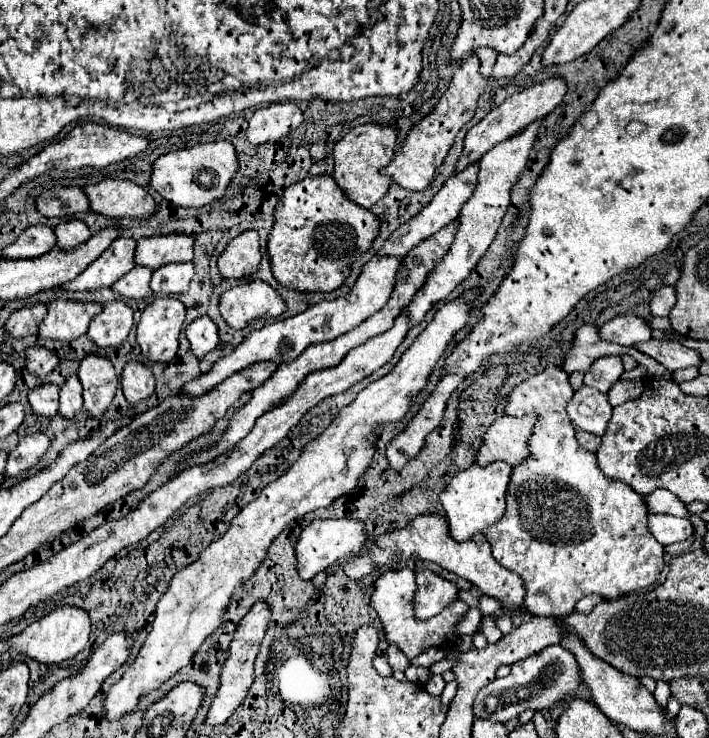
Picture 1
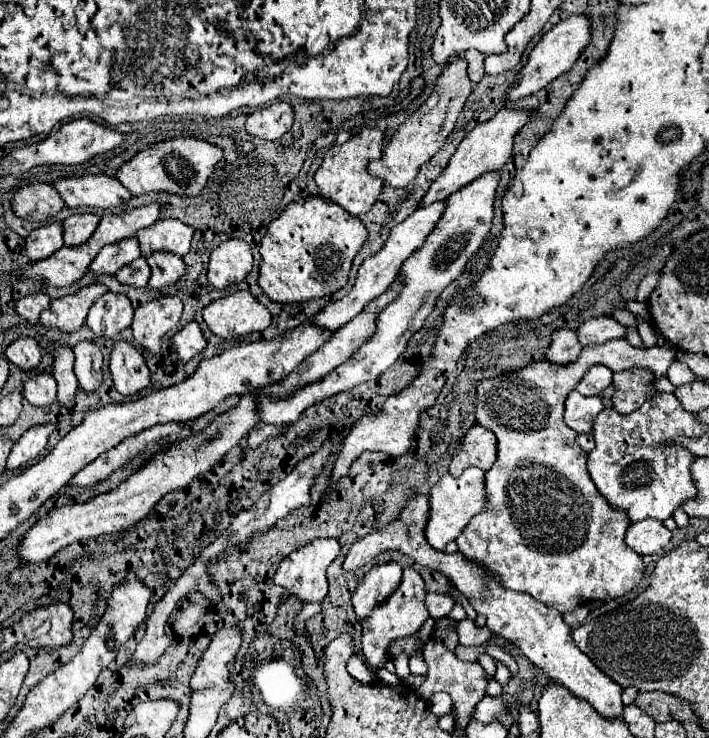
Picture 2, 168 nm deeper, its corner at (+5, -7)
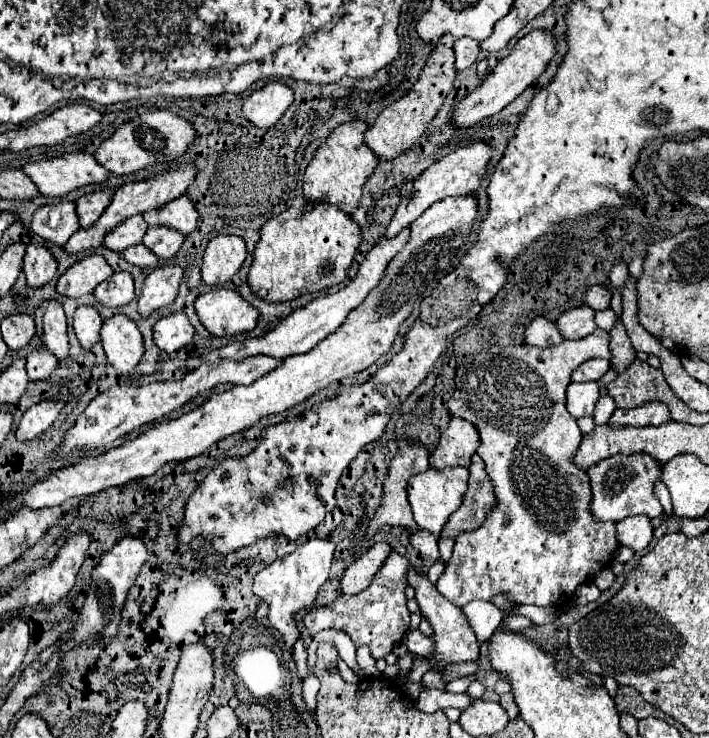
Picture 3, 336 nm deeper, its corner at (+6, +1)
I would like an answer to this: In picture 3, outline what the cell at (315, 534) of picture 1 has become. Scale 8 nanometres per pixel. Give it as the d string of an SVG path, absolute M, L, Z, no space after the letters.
M310 538L302 546L298 546L292 554L282 556L274 560L270 566L260 570L254 576L254 594L260 596L270 604L270 622L272 626L284 636L286 646L292 650L296 638L298 638L298 626L296 626L296 616L302 610L312 608L316 602L318 590L322 584L328 580L330 574L330 562L334 554L334 542L332 540L318 540Z

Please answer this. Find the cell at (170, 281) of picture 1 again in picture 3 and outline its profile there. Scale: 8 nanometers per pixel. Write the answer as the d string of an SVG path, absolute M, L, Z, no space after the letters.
M150 226L142 240L142 244L150 248L156 254L156 258L162 262L168 262L170 258L174 258L182 242L184 242L184 236L180 232L176 232L174 228L160 228L160 226Z

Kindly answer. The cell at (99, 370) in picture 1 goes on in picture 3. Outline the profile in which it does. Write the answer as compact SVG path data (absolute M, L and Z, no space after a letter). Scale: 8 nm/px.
M90 306L76 308L74 332L76 332L76 338L78 338L80 346L84 348L84 352L90 352L94 348L94 344L100 342L100 326L102 326L102 320L100 320L96 308L90 308Z

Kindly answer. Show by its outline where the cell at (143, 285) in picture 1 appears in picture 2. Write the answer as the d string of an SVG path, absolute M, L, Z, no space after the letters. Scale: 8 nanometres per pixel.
M141 256L137 260L133 260L131 264L127 264L125 268L121 268L115 276L117 280L121 280L121 284L129 284L129 286L147 286L149 282L149 264L147 260Z

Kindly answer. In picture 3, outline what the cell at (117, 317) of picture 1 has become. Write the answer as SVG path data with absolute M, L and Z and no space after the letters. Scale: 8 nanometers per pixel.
M116 272L94 288L94 296L106 308L120 308L134 300L134 282L128 272Z

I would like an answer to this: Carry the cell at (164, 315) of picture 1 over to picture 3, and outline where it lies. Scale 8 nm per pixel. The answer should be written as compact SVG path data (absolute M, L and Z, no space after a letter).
M170 264L150 272L138 300L140 316L148 318L154 310L170 306L178 296L178 286L182 276L184 276L184 270L180 266L170 266Z

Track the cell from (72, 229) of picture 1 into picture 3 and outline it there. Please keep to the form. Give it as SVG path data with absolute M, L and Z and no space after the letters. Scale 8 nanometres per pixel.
M104 188L76 200L76 214L80 220L80 228L90 228L102 216L104 208L110 204L112 194L114 194L112 190Z

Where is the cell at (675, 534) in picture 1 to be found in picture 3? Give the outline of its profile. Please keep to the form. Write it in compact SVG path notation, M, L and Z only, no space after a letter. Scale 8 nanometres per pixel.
M648 516L624 518L616 524L616 538L622 546L632 548L634 552L644 550L654 536L654 528Z

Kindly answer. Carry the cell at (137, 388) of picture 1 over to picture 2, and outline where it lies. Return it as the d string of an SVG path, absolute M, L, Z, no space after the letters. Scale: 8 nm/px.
M125 340L113 344L109 356L109 372L117 392L127 398L141 392L145 386L149 386L151 380L143 354Z

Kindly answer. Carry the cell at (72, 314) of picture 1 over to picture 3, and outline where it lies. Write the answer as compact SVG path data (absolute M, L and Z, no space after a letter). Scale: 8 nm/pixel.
M92 254L68 268L56 282L56 292L68 298L78 298L90 294L100 282L110 278L114 270L100 254Z

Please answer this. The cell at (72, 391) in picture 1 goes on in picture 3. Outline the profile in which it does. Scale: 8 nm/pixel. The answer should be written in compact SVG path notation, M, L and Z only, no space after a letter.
M44 302L34 314L34 322L42 344L58 358L58 362L64 362L70 356L70 342L66 336L66 316L60 302Z

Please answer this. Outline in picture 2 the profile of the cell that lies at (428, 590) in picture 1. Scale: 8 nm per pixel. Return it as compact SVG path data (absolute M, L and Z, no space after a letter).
M405 568L397 590L391 592L385 602L377 604L373 608L373 612L361 620L361 654L367 662L367 666L371 666L373 670L383 668L385 662L391 660L391 656L389 656L391 642L413 636L419 630L419 626L429 618L429 612L425 608L423 598L425 598L423 578L413 568Z

